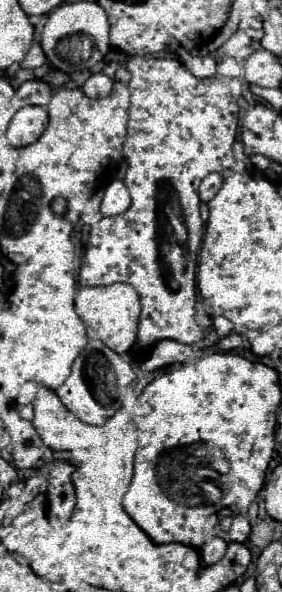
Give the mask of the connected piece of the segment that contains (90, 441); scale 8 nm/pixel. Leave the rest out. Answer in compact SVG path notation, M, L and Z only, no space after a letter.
M39 389L39 395L35 399L35 419L33 425L37 427L45 447L55 449L55 451L77 451L77 449L93 449L93 447L101 447L105 437L103 437L103 429L99 425L89 425L81 419L77 419L59 399L53 391L47 389Z

